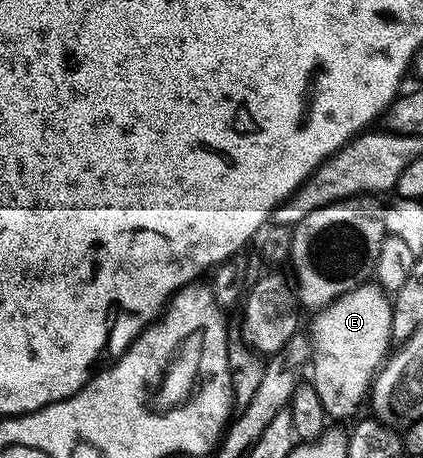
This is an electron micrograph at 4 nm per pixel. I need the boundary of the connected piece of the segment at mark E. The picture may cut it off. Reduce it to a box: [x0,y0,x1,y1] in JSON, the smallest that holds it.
[311,283,393,418]

